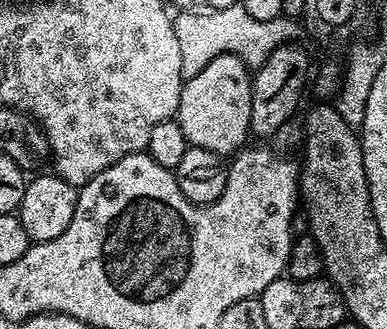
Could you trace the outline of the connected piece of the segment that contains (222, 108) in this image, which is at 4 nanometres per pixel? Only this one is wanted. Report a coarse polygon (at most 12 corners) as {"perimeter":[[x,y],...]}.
{"perimeter":[[233,54],[180,89],[189,146],[235,155],[250,138],[252,74]]}

